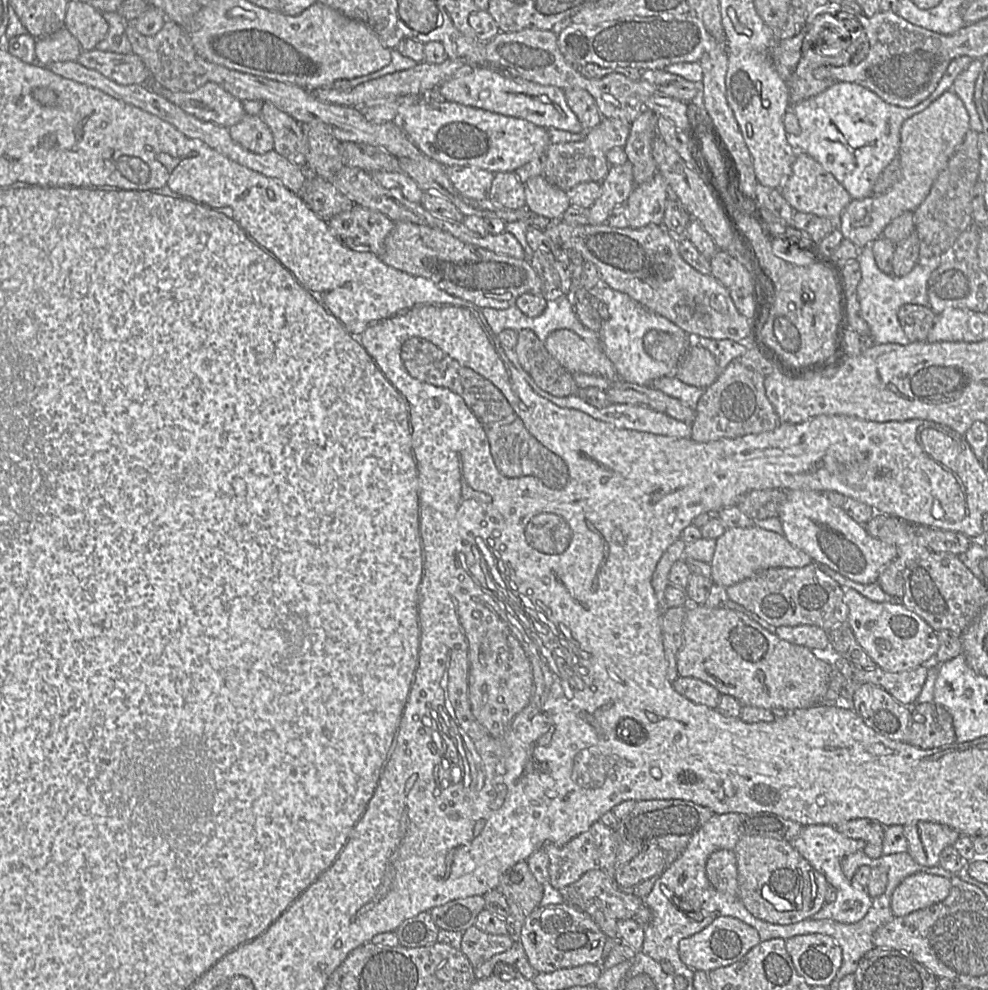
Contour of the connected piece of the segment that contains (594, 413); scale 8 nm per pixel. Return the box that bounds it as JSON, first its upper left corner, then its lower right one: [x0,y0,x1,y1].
[502,347,692,438]

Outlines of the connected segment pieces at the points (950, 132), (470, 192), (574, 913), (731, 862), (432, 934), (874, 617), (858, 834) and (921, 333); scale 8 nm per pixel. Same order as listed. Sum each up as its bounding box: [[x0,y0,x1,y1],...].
[[837,91,970,248],[445,165,494,201],[520,903,607,973],[705,850,738,896],[394,912,439,948],[844,588,939,672],[834,819,885,859],[898,304,936,342]]

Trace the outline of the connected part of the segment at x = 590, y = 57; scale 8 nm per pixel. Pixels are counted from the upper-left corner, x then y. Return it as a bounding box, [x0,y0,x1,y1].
[557,14,715,71]

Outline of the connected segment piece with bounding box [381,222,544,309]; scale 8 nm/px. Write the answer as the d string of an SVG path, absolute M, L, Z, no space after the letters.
M397 222L384 241L381 260L412 276L434 282L450 295L479 308L506 309L524 293L544 294L542 282L528 260L464 243L448 232L410 222Z

